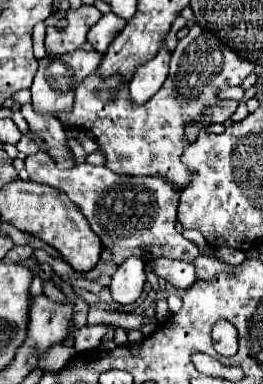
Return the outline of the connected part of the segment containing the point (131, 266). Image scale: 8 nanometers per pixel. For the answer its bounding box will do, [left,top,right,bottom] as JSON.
[110,257,146,305]

